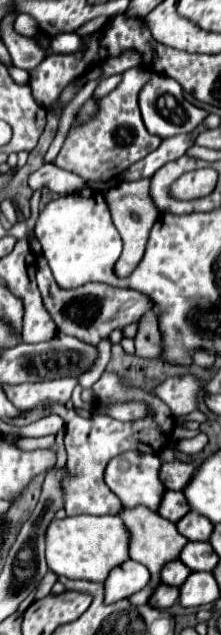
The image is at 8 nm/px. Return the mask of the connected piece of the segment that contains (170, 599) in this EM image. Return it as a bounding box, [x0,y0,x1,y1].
[148,583,178,609]

